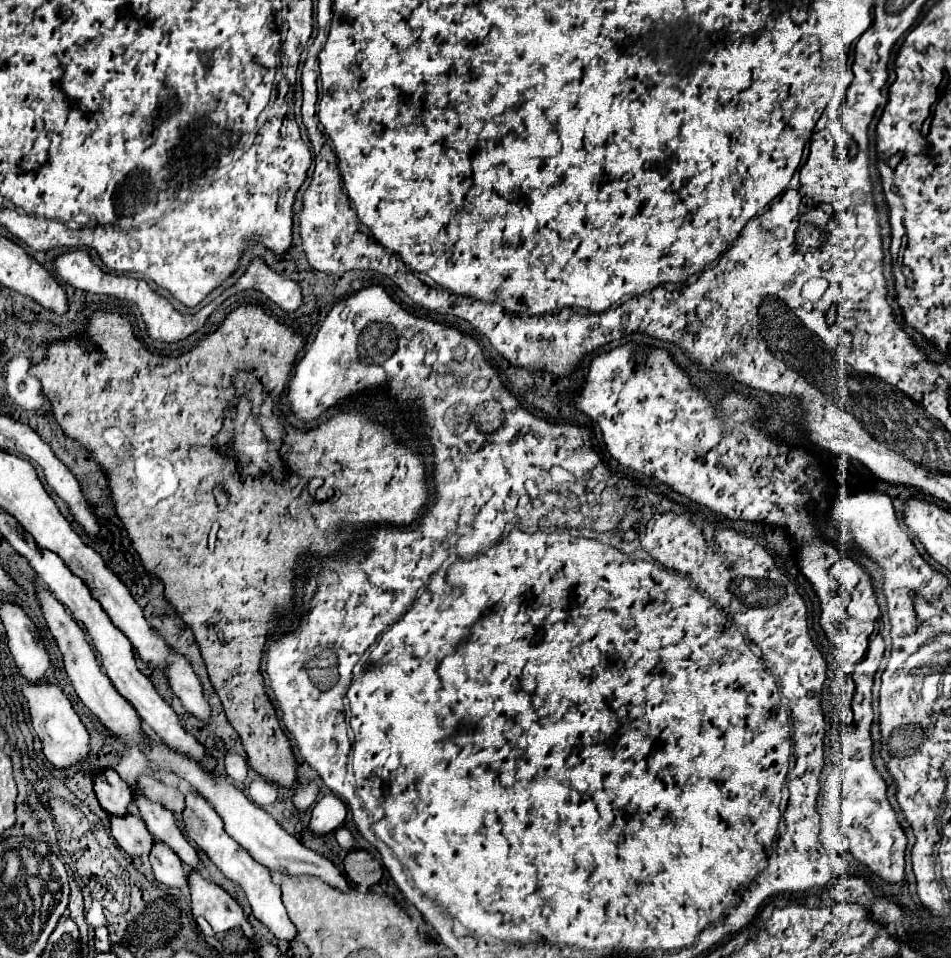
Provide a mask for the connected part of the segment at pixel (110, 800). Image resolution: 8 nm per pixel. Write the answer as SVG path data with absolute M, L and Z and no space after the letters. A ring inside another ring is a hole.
M114 770L98 774L94 778L94 790L100 806L112 816L126 816L130 802L134 802L132 788Z

